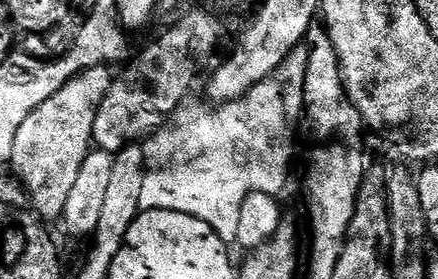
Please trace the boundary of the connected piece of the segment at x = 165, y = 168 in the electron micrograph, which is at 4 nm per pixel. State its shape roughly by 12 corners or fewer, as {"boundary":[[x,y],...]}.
{"boundary":[[310,48],[241,99],[180,105],[146,142],[141,210],[234,243],[278,198]]}

